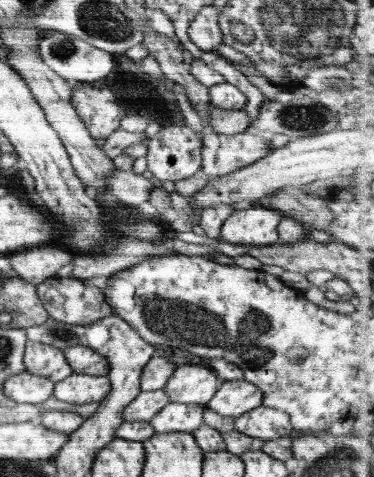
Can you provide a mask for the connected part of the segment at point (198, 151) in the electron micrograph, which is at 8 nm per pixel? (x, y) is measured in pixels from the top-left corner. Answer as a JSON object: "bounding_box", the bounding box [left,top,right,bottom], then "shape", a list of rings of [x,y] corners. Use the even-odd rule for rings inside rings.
{"bounding_box":[146,123,202,180],"shape":[[[183,123],[183,125],[170,125],[160,128],[160,131],[148,141],[146,154],[147,169],[152,174],[152,180],[183,180],[193,176],[202,168],[202,140],[199,135]]]}

